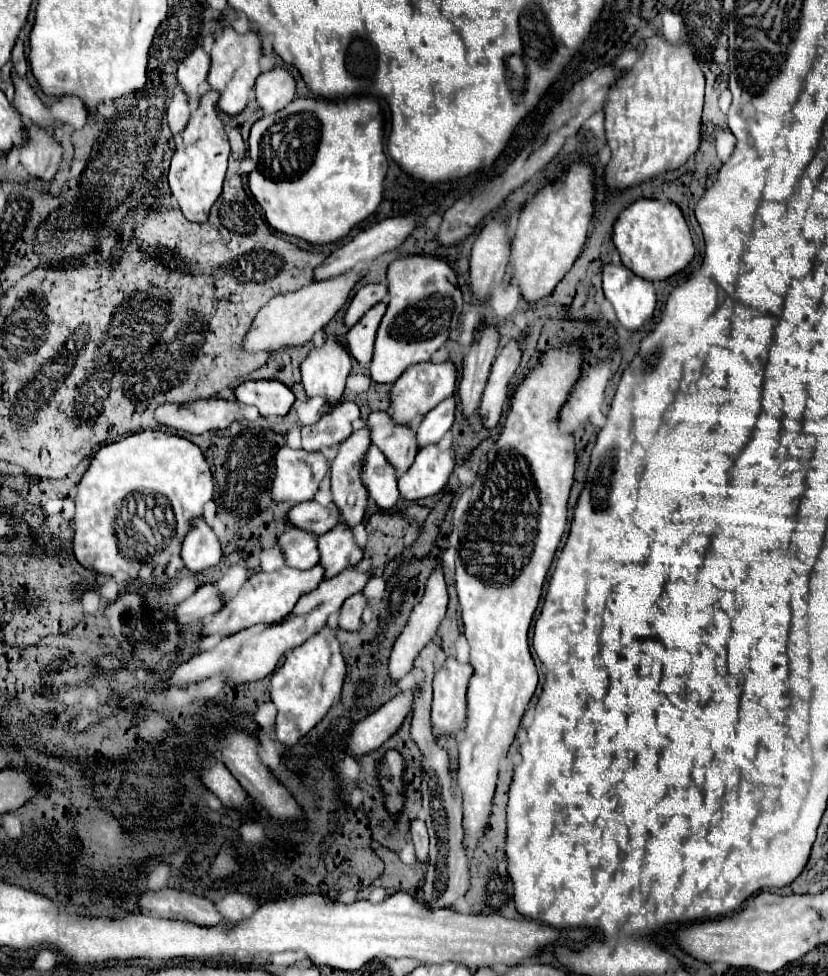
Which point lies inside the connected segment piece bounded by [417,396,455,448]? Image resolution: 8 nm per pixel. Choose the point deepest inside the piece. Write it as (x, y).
(437, 422)

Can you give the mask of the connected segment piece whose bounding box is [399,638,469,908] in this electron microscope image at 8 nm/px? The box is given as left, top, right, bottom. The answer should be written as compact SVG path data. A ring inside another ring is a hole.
M433 638L415 658L413 670L399 680L401 688L409 688L413 692L411 706L411 738L415 740L421 752L421 796L425 822L431 836L431 852L429 852L429 870L425 874L425 882L421 886L423 902L429 908L451 908L465 892L469 890L469 856L465 848L465 828L463 828L463 810L461 810L461 792L455 780L455 770L451 768L447 750L439 744L439 736L431 724L431 682L435 672L435 656L441 644Z

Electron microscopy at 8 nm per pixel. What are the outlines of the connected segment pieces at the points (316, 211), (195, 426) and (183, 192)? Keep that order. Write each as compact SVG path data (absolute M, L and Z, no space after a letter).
M271 68L257 78L257 102L267 116L259 118L251 126L249 134L249 156L255 162L255 170L249 174L249 190L265 210L267 222L277 232L297 236L311 244L327 244L345 236L381 204L383 180L387 172L387 154L383 148L383 112L379 100L373 96L343 100L325 100L317 96L295 98L295 86L295 76L287 68Z
M193 400L185 404L161 404L155 410L155 420L169 428L187 432L187 434L203 434L209 430L225 430L231 422L239 420L239 408L235 402L227 400Z
M209 90L201 96L199 108L195 114L189 118L185 130L179 136L179 144L173 152L171 158L171 168L169 168L169 186L173 196L179 202L181 212L185 214L187 220L191 222L205 222L209 216L209 208L221 194L225 170L227 170L227 160L229 160L229 140L225 134L225 126L221 118L217 116L217 102L219 102L219 92Z

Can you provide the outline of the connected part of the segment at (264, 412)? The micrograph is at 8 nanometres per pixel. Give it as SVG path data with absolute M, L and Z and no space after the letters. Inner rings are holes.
M249 380L235 388L241 404L251 404L261 416L285 416L295 402L293 392L279 380Z

